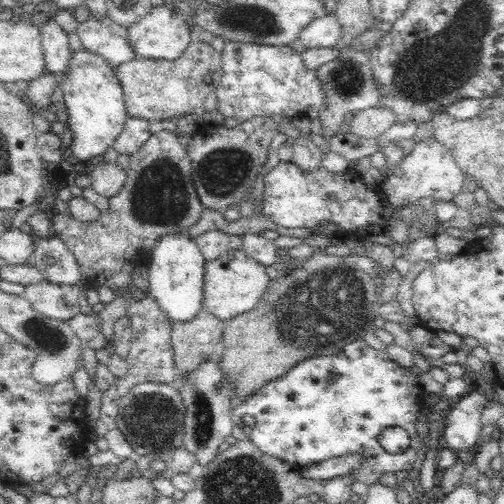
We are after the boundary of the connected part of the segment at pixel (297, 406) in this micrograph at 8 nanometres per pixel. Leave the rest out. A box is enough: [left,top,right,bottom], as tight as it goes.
[233,338,424,486]

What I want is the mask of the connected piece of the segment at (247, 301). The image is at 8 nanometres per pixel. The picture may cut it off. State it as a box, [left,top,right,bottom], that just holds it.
[203,247,269,322]

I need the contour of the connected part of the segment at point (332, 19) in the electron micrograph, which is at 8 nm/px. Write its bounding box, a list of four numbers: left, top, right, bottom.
[298,14,343,48]

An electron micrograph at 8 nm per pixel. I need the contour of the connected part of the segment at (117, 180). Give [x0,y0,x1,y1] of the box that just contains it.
[90,160,127,198]

